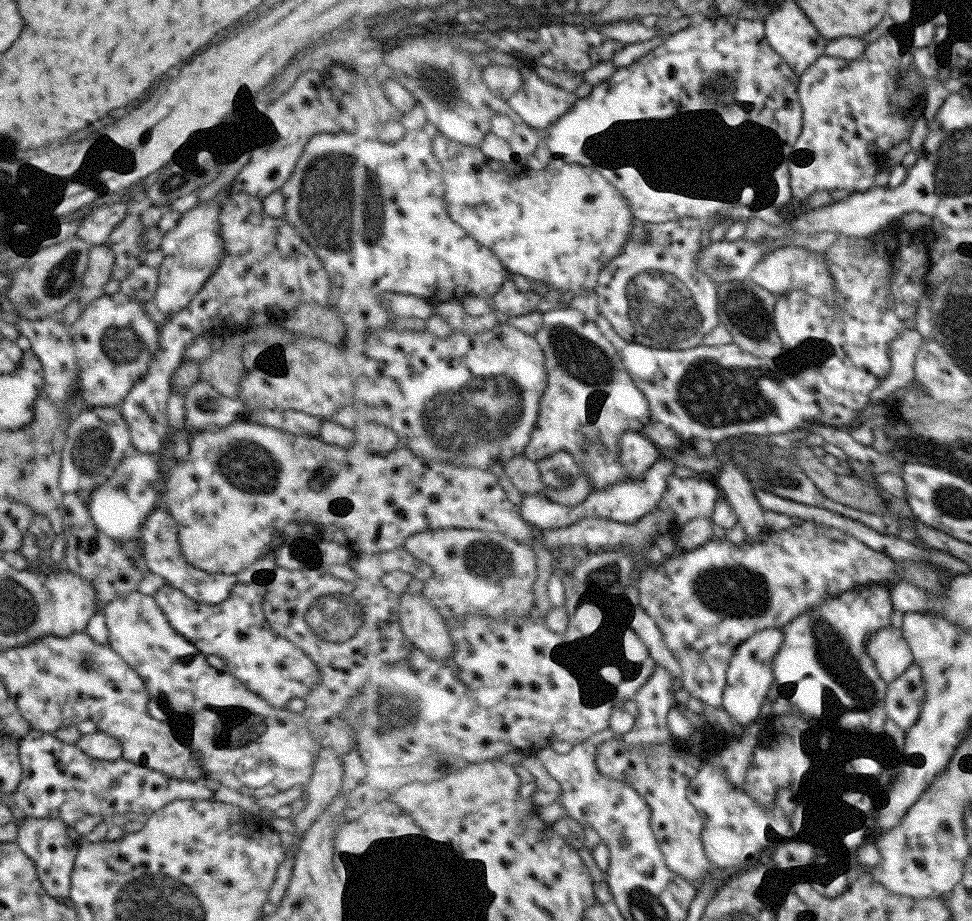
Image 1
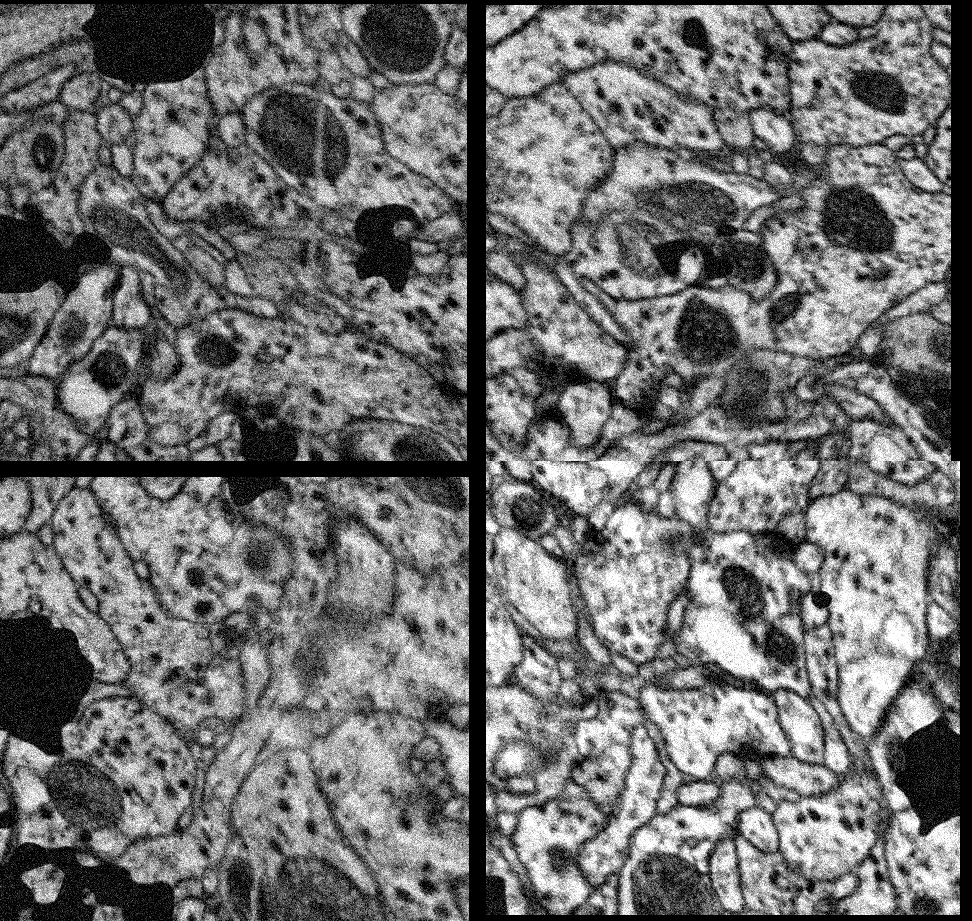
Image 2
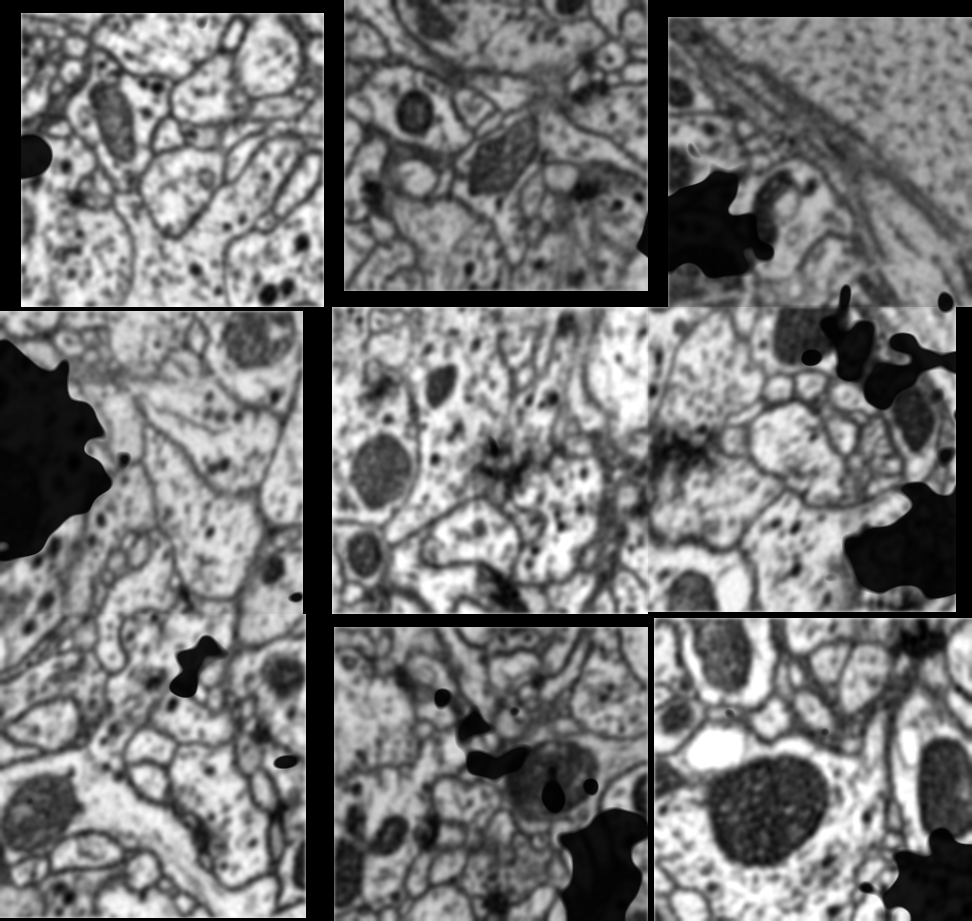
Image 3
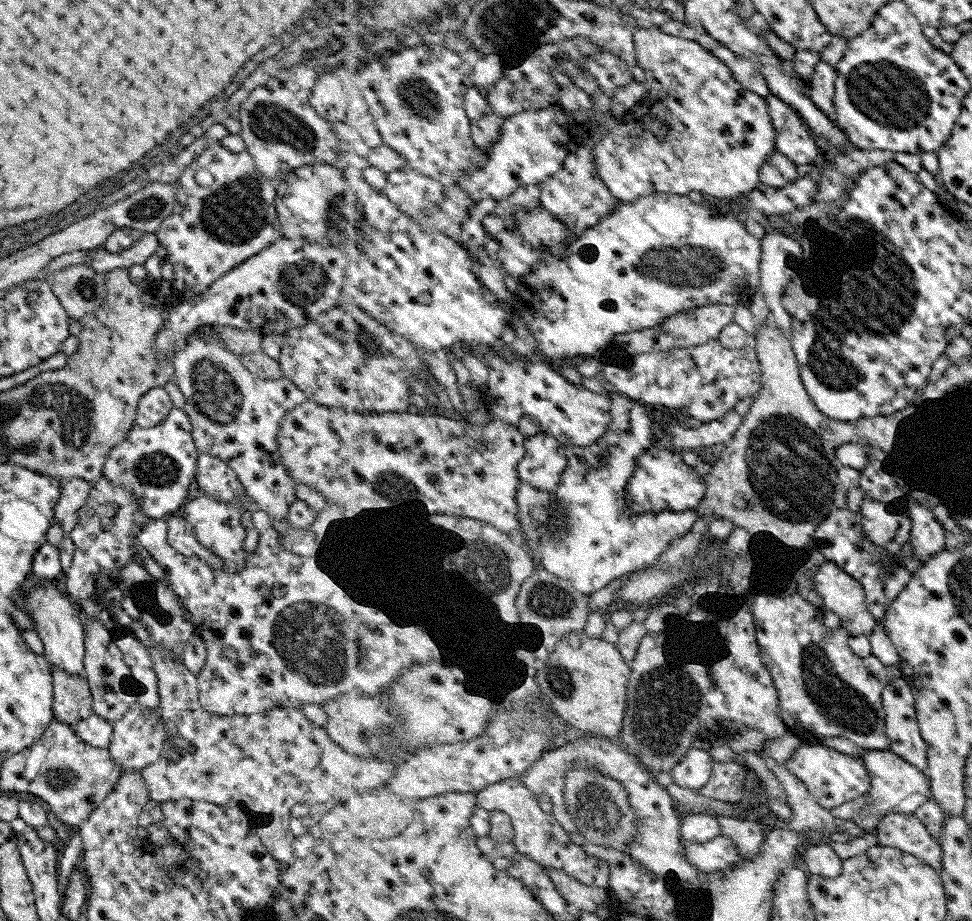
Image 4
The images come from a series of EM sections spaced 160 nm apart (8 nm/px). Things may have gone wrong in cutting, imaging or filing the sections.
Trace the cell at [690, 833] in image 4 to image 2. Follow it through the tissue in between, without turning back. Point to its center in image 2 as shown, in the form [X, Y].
[605, 854]

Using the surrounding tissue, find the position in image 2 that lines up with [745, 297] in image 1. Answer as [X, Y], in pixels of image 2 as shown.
[743, 239]

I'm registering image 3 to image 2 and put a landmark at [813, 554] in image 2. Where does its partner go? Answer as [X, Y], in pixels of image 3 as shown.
[428, 897]

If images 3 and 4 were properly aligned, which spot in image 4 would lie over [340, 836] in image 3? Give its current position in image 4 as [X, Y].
[810, 703]

